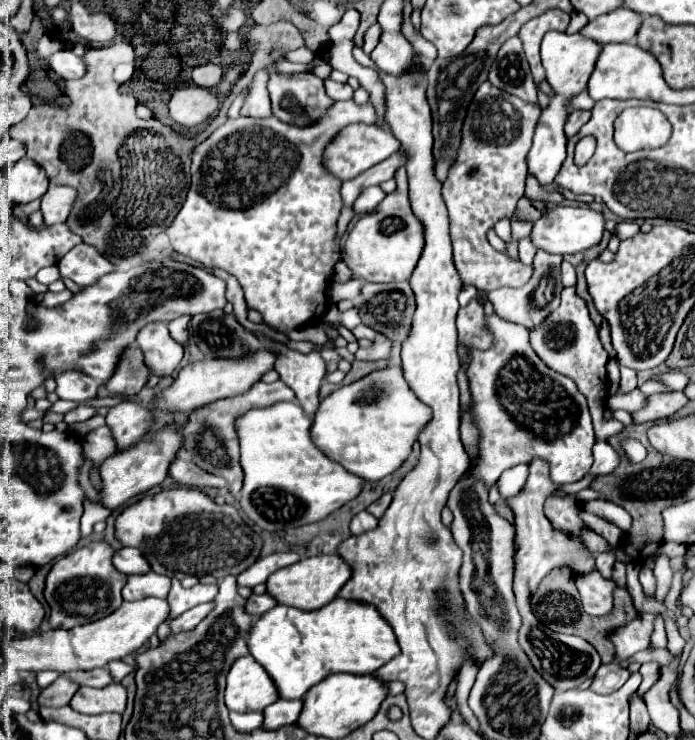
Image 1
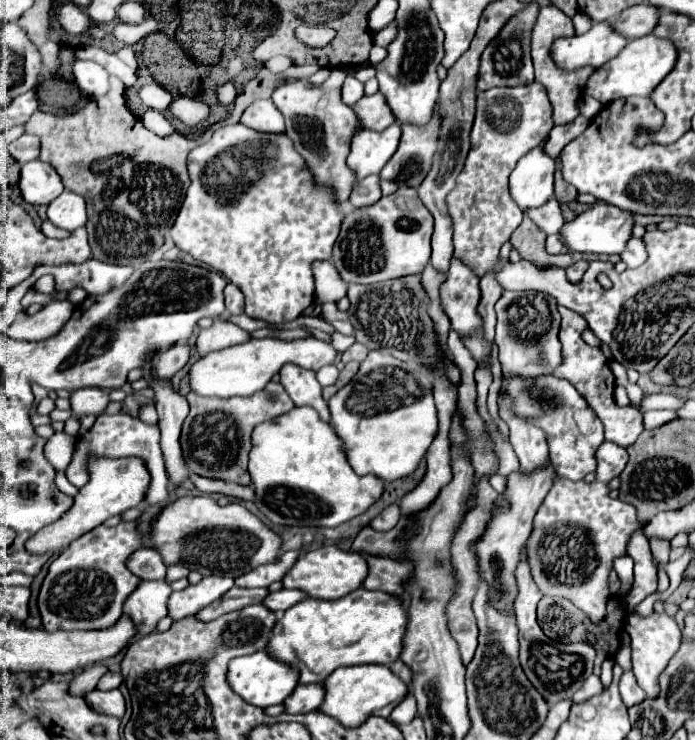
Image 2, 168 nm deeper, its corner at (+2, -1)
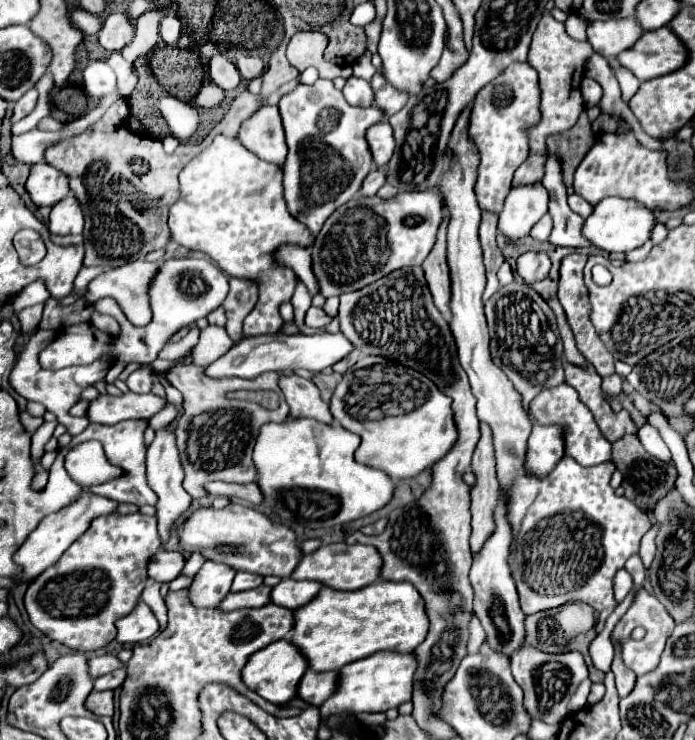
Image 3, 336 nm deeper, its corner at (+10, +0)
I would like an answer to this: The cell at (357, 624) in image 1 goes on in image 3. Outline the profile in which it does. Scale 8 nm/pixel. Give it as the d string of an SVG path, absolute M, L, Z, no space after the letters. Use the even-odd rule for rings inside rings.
M378 580L358 592L334 592L332 588L322 588L306 606L294 610L294 628L290 642L308 660L312 672L338 670L354 660L372 656L376 652L412 652L418 642L426 638L428 616L424 612L424 600L410 582L388 582Z

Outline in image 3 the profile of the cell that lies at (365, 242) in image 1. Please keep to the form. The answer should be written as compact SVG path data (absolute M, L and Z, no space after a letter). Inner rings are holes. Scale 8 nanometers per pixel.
M398 192L390 200L380 198L364 198L354 196L350 202L346 202L342 208L338 208L322 226L314 240L312 248L312 268L320 284L320 294L324 298L328 296L340 296L344 292L354 292L364 288L370 282L376 282L378 278L404 268L404 266L420 266L424 258L430 254L438 224L442 222L442 200L434 192Z

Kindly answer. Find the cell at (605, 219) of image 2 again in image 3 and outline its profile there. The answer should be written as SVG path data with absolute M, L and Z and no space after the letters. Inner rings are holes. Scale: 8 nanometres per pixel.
M604 198L596 204L594 212L584 220L582 224L582 236L596 248L604 252L630 252L644 244L650 238L650 230L654 226L652 210L638 204L636 200L624 200L624 198Z

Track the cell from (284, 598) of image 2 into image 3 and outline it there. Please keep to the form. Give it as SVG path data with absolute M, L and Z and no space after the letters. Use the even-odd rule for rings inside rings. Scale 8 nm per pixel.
M284 578L278 586L272 588L272 604L296 610L296 608L308 604L310 598L314 598L320 588L322 588L322 584L298 582L298 580Z

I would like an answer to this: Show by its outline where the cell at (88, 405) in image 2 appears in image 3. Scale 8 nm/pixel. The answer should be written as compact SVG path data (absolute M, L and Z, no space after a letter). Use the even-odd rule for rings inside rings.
M148 392L148 394L122 394L118 398L100 394L96 400L88 404L86 416L90 422L100 422L100 424L116 424L128 418L142 418L148 420L152 418L162 406L166 404L164 398Z

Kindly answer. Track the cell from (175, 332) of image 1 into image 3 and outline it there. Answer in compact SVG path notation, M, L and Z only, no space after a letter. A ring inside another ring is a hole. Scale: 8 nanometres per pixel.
M142 366L142 368L134 370L128 376L126 384L132 392L150 392L152 384L154 384L154 368L152 366Z

